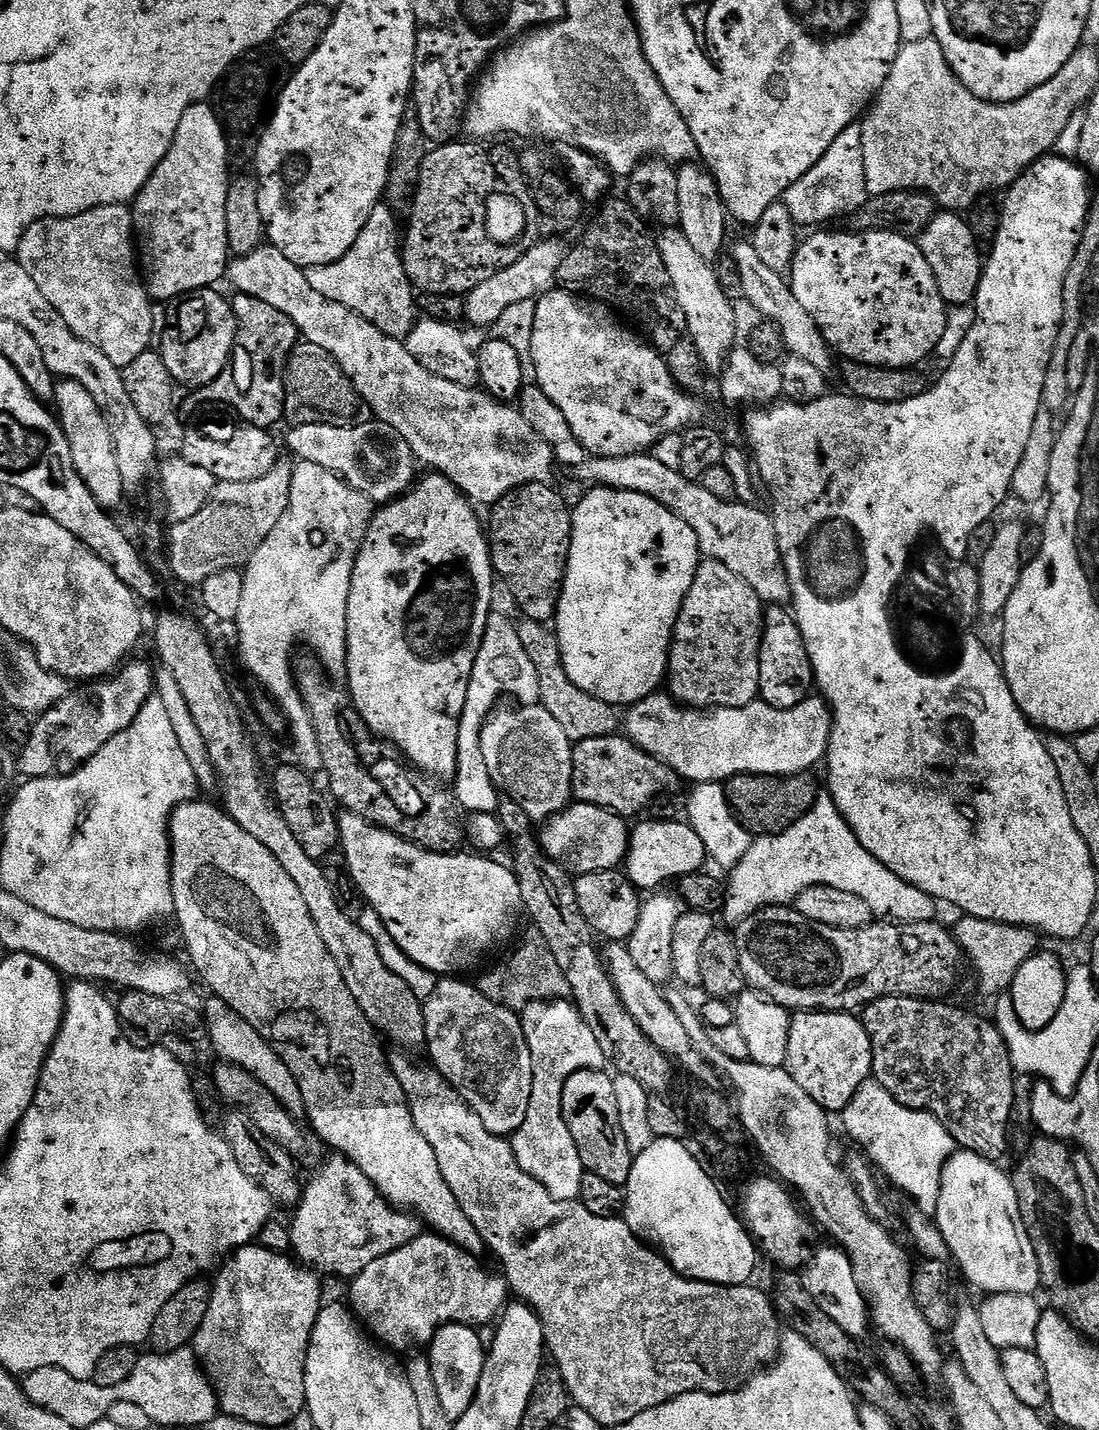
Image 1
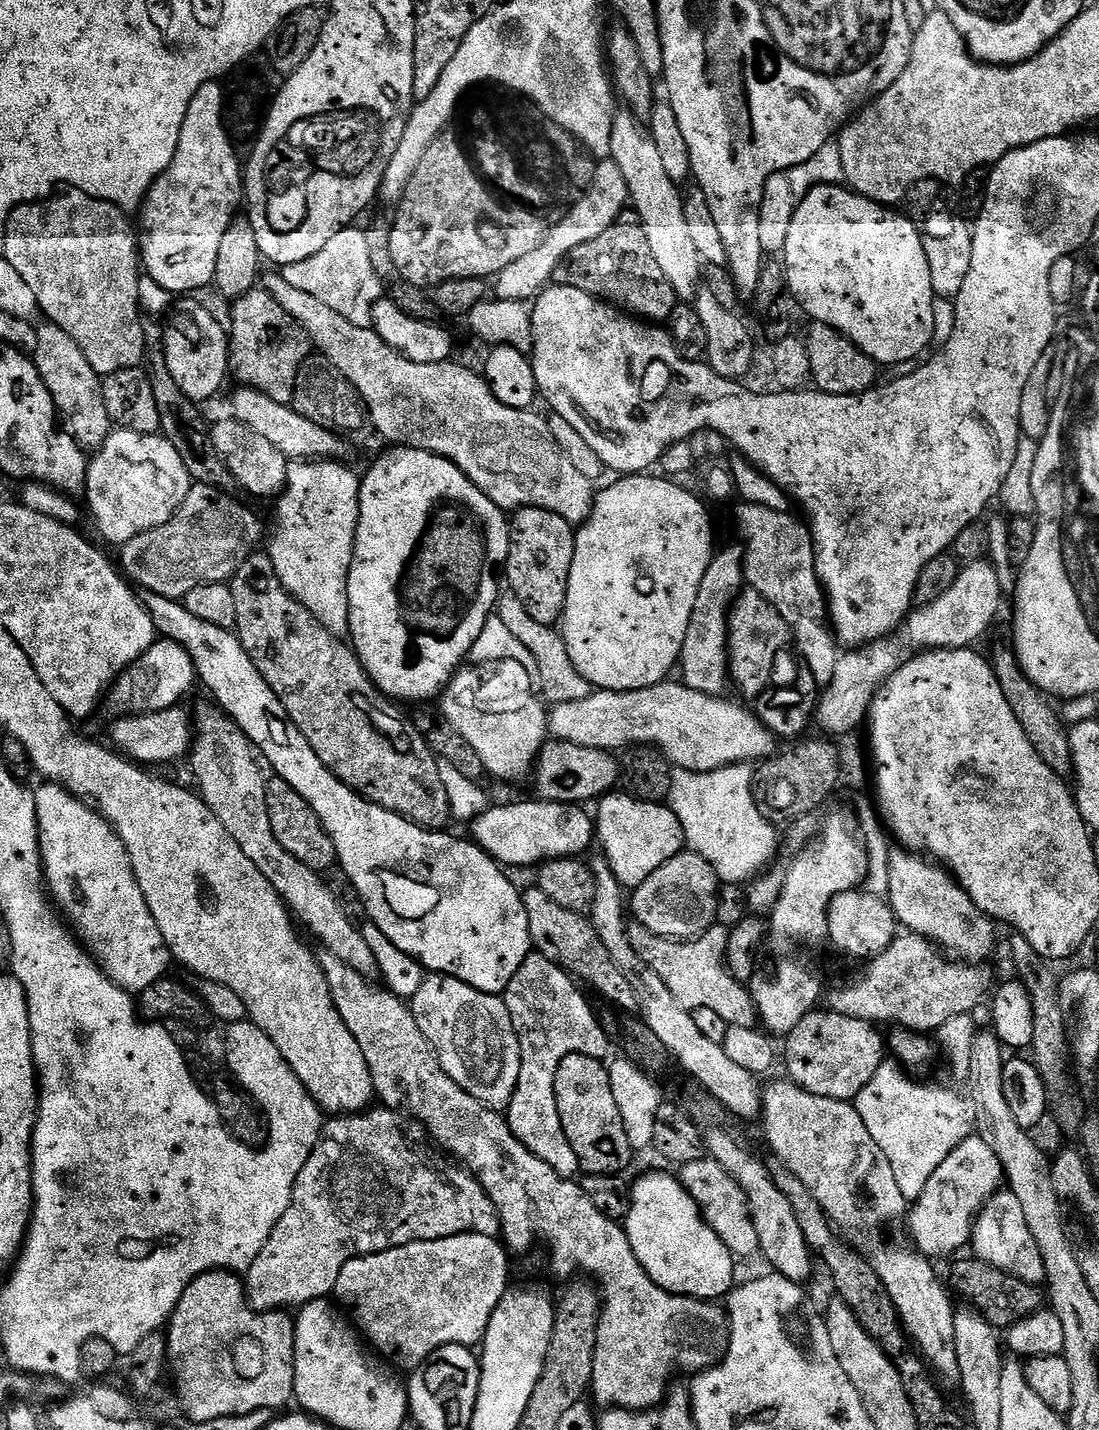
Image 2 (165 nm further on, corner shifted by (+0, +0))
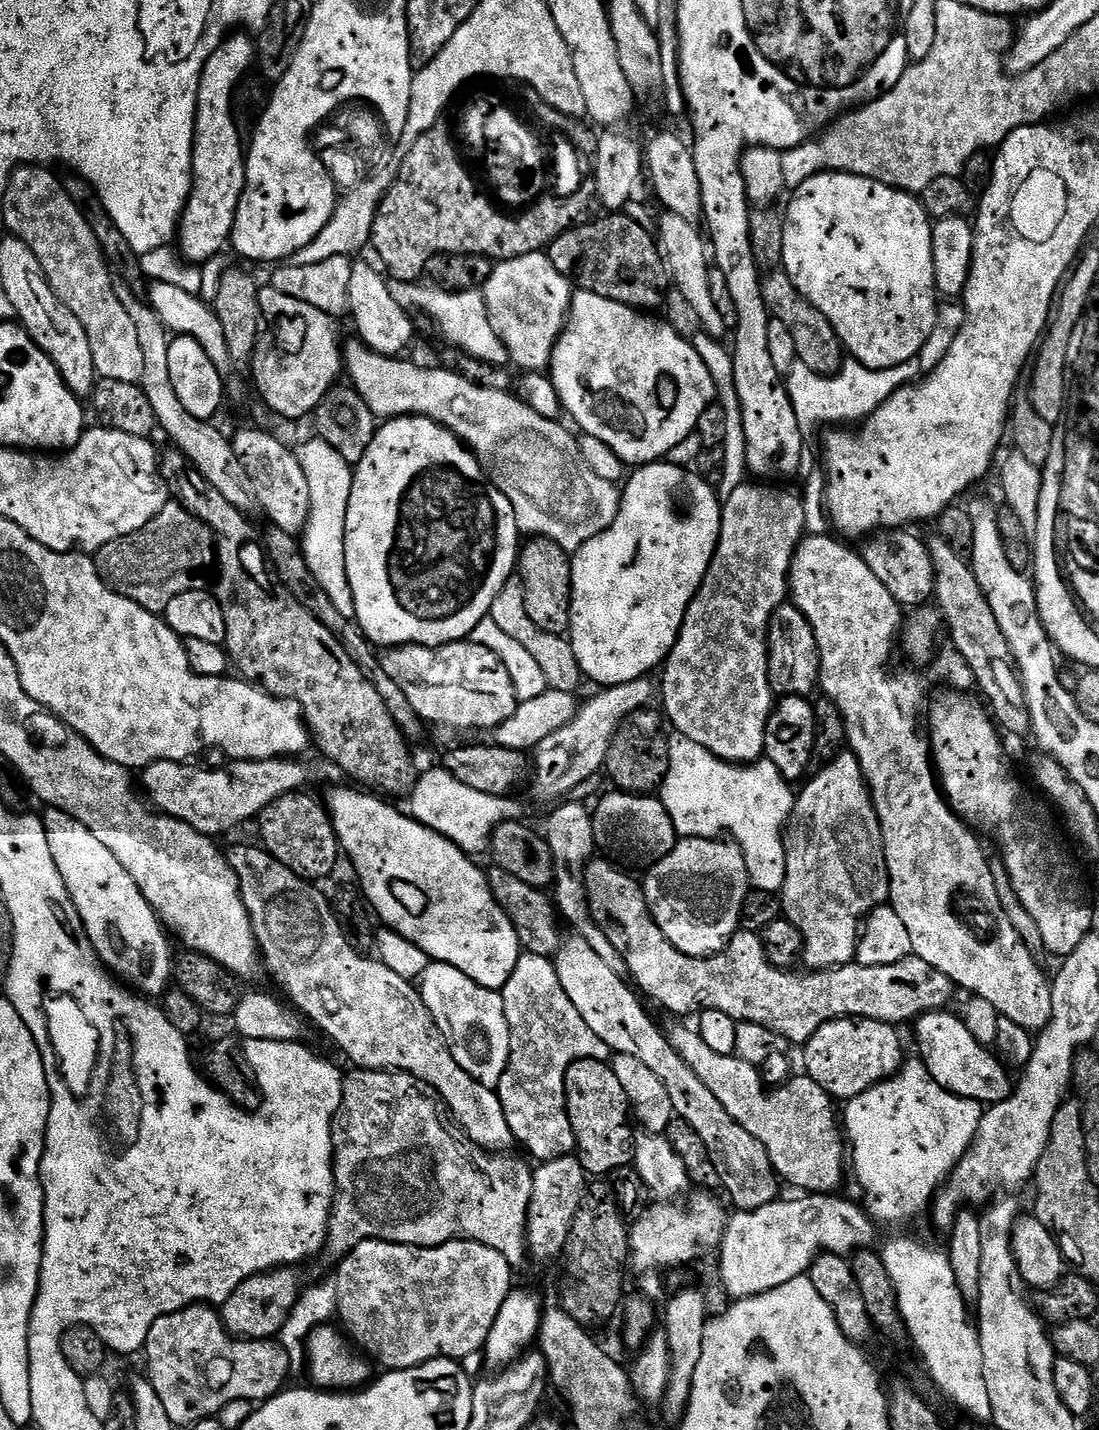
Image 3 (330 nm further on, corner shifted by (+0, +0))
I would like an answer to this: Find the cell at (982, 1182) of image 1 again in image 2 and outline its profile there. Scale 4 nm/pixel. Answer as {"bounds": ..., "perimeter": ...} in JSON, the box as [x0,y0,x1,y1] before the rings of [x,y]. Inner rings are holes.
{"bounds":[970,1190,1045,1286],"perimeter":[[[1011,1190],[997,1192],[980,1211],[980,1215],[976,1217],[976,1225],[972,1227],[970,1248],[971,1251],[976,1251],[973,1253],[979,1259],[1014,1278],[1022,1278],[1022,1282],[1037,1286],[1045,1283],[1042,1250],[1038,1250],[1038,1242],[1034,1242],[1030,1226],[1026,1226],[1026,1214]]]}

